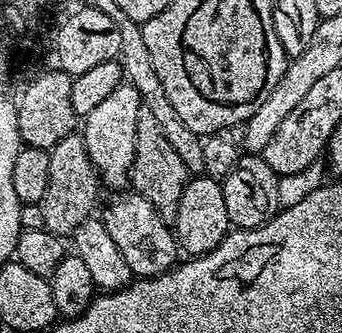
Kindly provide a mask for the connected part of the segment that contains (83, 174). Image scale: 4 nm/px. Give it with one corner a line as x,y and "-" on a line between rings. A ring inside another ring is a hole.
81,135
66,136
51,148
49,153
48,190
41,203
44,210
44,228
53,236
70,238
83,222
91,219
93,212
90,211
94,208
94,199
98,196
100,181
96,169
88,158
86,144
83,143

